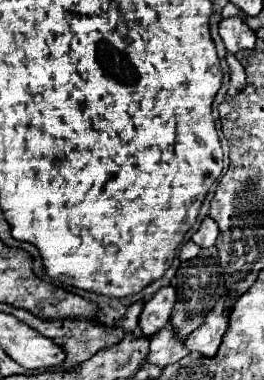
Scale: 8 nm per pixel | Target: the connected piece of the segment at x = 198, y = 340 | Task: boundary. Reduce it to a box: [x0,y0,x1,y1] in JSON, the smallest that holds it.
[184,299,230,357]

